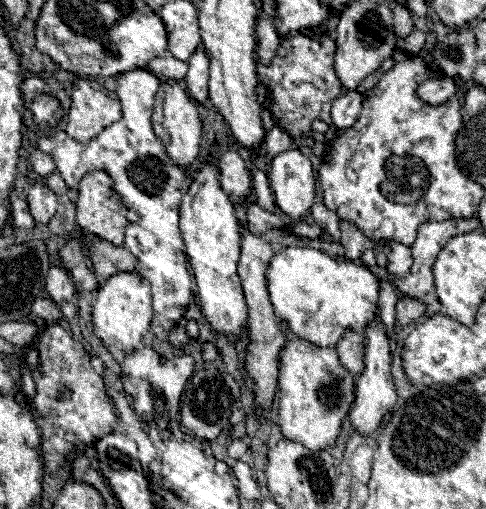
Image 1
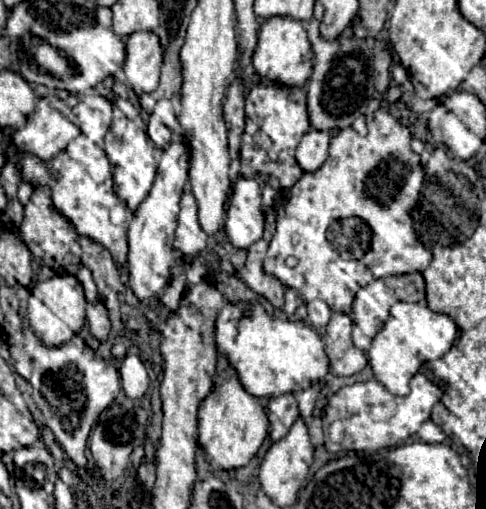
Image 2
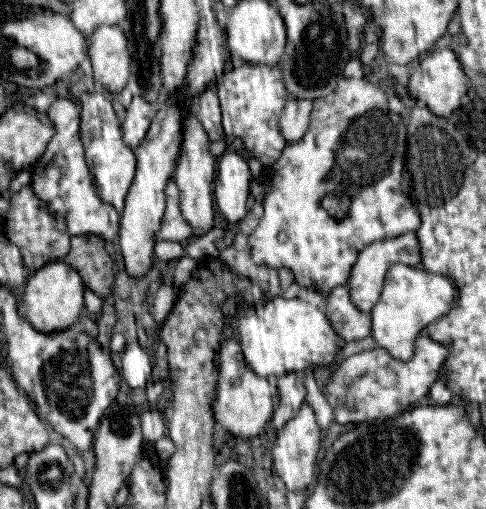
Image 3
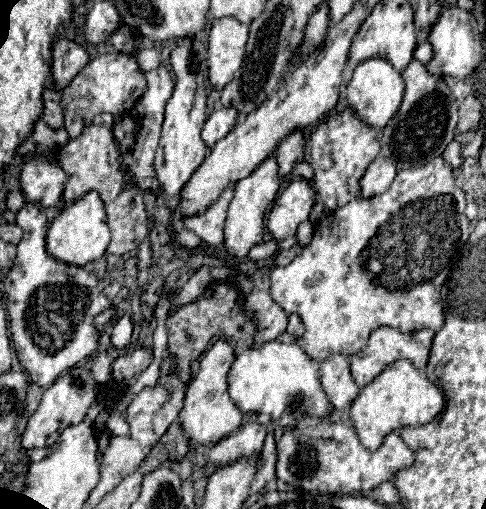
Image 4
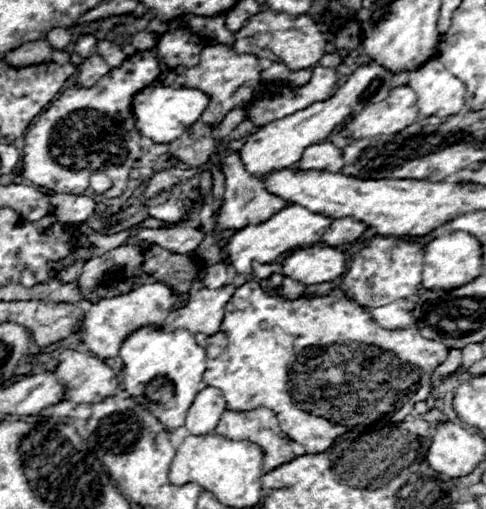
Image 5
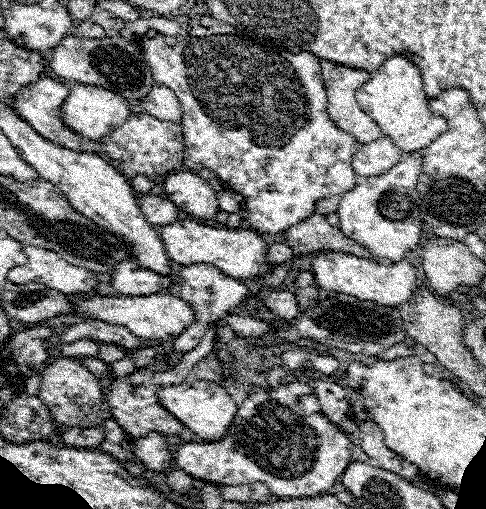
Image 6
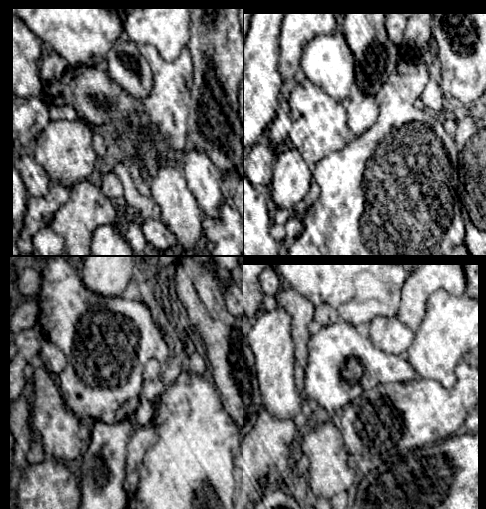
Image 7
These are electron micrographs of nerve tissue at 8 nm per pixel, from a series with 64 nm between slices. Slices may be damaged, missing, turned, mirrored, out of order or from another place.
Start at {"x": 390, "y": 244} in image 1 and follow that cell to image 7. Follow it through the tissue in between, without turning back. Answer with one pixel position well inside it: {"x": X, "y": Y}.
{"x": 389, "y": 335}

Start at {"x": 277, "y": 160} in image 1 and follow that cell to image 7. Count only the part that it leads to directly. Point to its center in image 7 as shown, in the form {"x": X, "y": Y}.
{"x": 292, "y": 175}

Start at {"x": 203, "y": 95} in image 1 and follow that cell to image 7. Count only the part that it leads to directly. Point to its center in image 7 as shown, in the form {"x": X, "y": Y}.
{"x": 203, "y": 180}

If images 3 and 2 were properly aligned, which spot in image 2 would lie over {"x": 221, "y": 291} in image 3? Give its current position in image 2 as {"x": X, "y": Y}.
{"x": 227, "y": 309}

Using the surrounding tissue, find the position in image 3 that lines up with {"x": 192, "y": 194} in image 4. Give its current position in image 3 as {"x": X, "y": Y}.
{"x": 139, "y": 206}

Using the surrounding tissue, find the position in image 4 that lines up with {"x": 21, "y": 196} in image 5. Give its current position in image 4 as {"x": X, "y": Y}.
{"x": 59, "y": 392}

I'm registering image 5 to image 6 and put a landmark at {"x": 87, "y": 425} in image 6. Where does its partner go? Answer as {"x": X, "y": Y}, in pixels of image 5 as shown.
{"x": 250, "y": 24}

